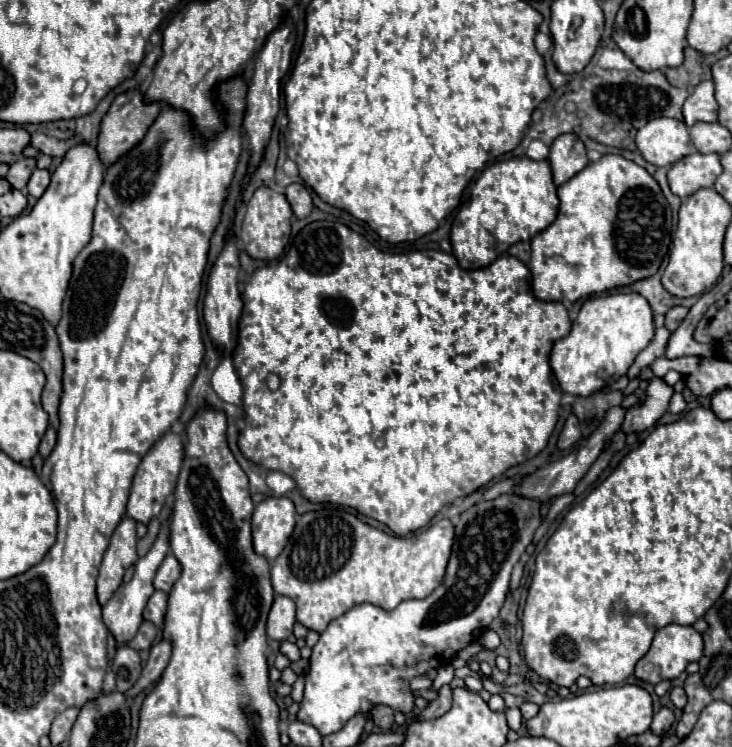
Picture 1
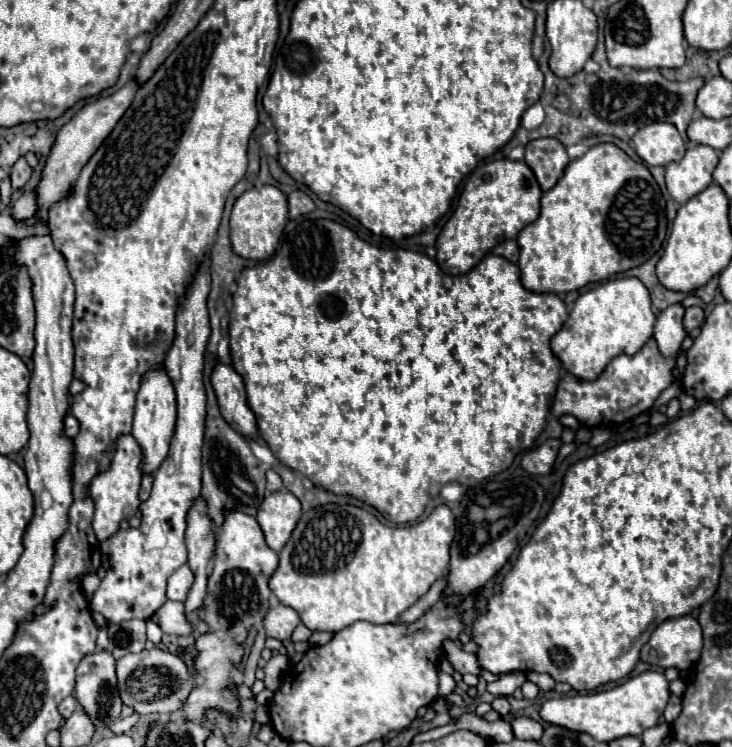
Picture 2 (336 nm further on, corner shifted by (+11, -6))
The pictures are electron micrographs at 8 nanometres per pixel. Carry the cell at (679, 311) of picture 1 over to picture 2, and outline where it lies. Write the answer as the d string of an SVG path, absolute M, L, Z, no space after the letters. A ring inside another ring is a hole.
M687 307L687 309L685 309L685 319L683 319L685 331L691 333L691 331L695 331L701 323L703 323L703 309L701 309L701 307Z

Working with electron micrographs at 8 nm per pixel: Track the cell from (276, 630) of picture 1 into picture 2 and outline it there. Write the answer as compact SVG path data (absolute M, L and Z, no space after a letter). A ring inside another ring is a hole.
M279 603L277 607L269 609L269 613L265 615L263 625L265 625L267 637L275 637L279 641L285 641L285 639L291 637L293 629L299 625L299 621L301 619L299 619L297 611L293 611L291 607Z

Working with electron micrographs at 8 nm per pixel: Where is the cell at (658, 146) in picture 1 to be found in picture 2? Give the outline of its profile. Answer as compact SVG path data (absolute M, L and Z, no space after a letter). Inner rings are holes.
M651 123L633 135L635 153L647 165L669 165L681 161L685 155L685 143L679 131L671 123Z

